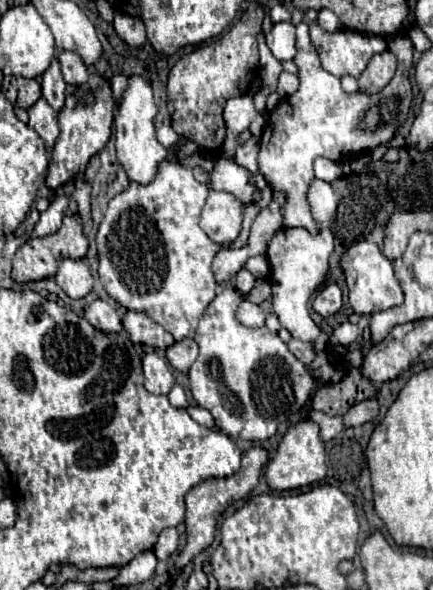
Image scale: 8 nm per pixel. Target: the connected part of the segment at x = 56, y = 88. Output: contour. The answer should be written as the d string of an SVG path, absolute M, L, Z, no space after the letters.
M54 60L50 64L50 68L44 72L42 76L42 96L48 100L48 104L58 112L64 106L64 98L66 98L66 82L62 78L60 72L60 64L58 60Z

